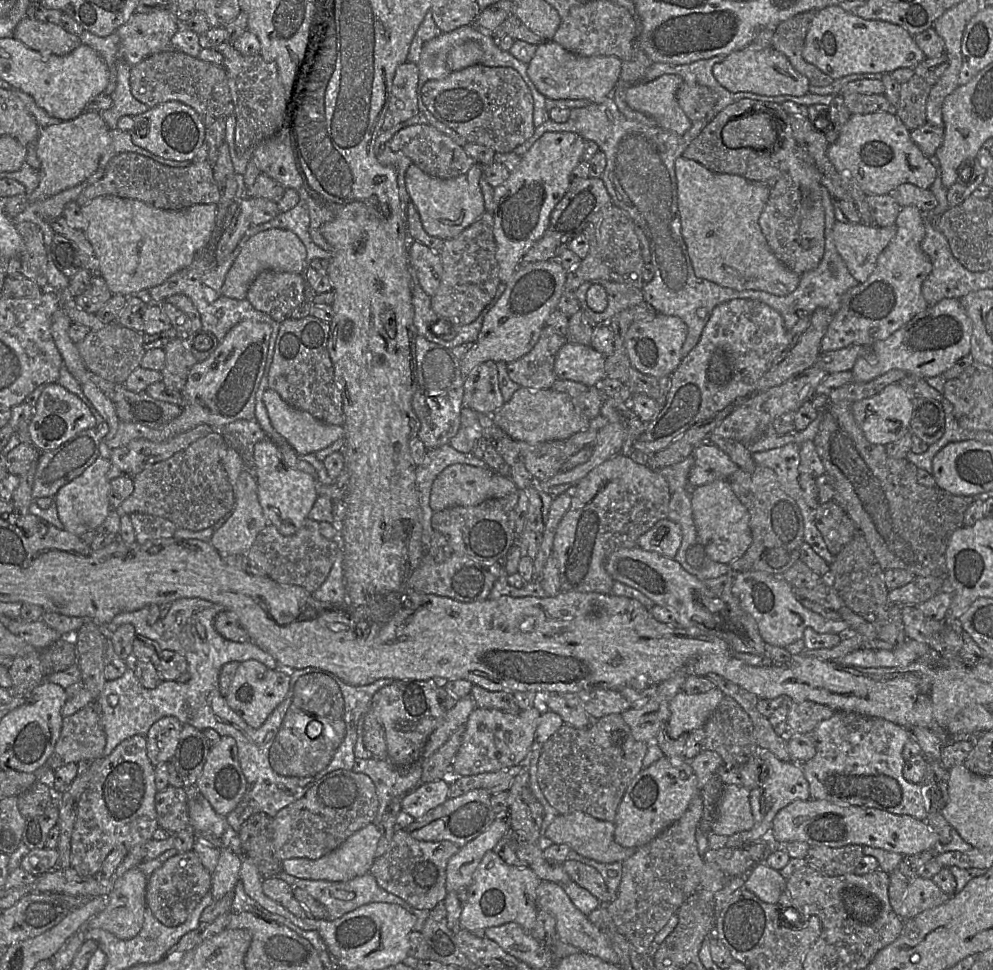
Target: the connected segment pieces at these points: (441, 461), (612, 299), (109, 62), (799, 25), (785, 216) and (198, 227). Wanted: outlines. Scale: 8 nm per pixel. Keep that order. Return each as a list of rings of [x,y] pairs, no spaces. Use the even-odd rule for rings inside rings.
[[[450,444],[428,450],[421,465],[416,467],[416,487],[422,512],[422,538],[427,552],[427,545],[434,534],[431,524],[433,510],[430,508],[430,492],[438,475],[453,464],[467,464],[480,468],[489,468],[481,459],[472,453],[461,453]]]
[[[593,279],[583,283],[574,291],[574,295],[580,304],[580,308],[590,319],[597,325],[607,326],[615,314],[644,301],[642,289],[603,279]],[[594,284],[601,285],[607,294],[608,305],[603,312],[594,312],[586,302],[587,291]]]
[[[84,30],[79,36],[82,45],[90,46],[104,60],[109,70],[109,82],[103,93],[110,95],[116,88],[116,65],[119,57],[120,39],[116,32],[99,37]]]
[[[816,12],[799,13],[782,22],[773,34],[771,47],[784,54],[793,68],[809,80],[810,85],[823,87],[834,80],[813,64],[806,62],[802,55],[805,38]]]
[[[748,98],[736,101],[719,111],[688,145],[681,156],[698,162],[712,172],[739,175],[750,181],[761,182],[767,185],[769,188],[769,197],[759,216],[759,226],[774,255],[786,267],[801,276],[804,272],[816,268],[824,254],[825,213],[822,204],[820,184],[822,174],[817,169],[810,155],[798,145],[794,137],[789,137],[789,143],[785,153],[781,153],[781,146],[779,146],[777,135],[776,141],[772,146],[761,148],[760,150],[749,147],[737,149],[728,148],[723,143],[721,137],[723,127],[731,120],[754,113],[767,113],[773,120],[773,115],[777,115],[776,113],[772,113],[769,107],[764,105],[764,102]]]
[[[113,195],[99,196],[91,201],[85,203],[81,206],[81,211],[88,220],[88,227],[84,231],[88,241],[91,243],[94,253],[99,260],[101,276],[106,281],[106,284],[112,294],[123,295],[123,296],[133,296],[137,292],[143,289],[150,289],[152,287],[158,286],[165,282],[171,275],[178,272],[179,270],[189,266],[195,255],[208,244],[213,229],[215,227],[216,218],[216,204],[195,204],[187,208],[179,210],[164,210],[160,208],[153,207],[142,201],[131,199],[131,198],[121,198]]]

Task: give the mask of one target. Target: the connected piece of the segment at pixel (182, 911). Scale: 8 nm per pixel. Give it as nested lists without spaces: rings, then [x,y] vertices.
[[[194,850],[178,853],[167,859],[148,877],[146,906],[162,924],[175,927],[187,920],[197,904],[211,890],[211,886],[212,873],[203,866]]]

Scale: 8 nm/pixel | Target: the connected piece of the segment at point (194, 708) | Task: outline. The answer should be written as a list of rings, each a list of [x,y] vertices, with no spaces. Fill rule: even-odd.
[[[201,598],[175,600],[167,615],[149,625],[149,608],[116,615],[111,622],[100,626],[106,639],[122,624],[130,623],[137,635],[157,642],[160,649],[183,655],[188,664],[190,680],[186,683],[161,681],[154,689],[141,685],[132,664],[115,680],[104,683],[98,698],[102,709],[106,744],[103,755],[108,756],[122,741],[135,735],[146,734],[150,727],[166,716],[176,717],[201,731],[214,729],[221,737],[230,736],[237,744],[238,760],[246,778],[243,798],[226,817],[226,829],[221,837],[222,848],[243,854],[239,831],[253,814],[265,813],[274,818],[277,813],[302,798],[322,777],[336,770],[352,770],[355,762],[354,746],[357,724],[371,710],[374,694],[390,685],[392,679],[379,679],[364,686],[344,683],[334,674],[314,667],[295,670],[290,676],[290,686],[284,701],[278,705],[259,728],[249,726],[227,704],[219,690],[221,668],[229,662],[239,664],[255,660],[271,670],[277,670],[275,659],[253,642],[238,643],[222,637],[214,627],[218,613],[225,611],[220,604]]]

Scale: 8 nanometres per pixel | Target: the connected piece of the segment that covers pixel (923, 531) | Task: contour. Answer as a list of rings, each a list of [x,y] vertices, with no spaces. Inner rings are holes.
[[[848,401],[828,403],[824,410],[818,410],[823,411],[823,418],[813,442],[815,444],[817,453],[825,467],[825,474],[828,474],[834,480],[835,495],[833,500],[836,501],[844,509],[846,514],[854,522],[856,528],[858,529],[858,533],[861,533],[864,536],[872,552],[874,553],[879,565],[883,570],[903,569],[910,572],[915,577],[941,576],[947,578],[946,550],[953,533],[957,529],[963,527],[964,515],[967,508],[974,501],[973,496],[953,495],[938,487],[926,487],[918,483],[916,478],[918,468],[916,467],[916,465],[910,463],[906,458],[894,459],[889,457],[886,453],[885,446],[870,443],[866,439],[853,417],[851,410],[852,403],[853,402]]]

